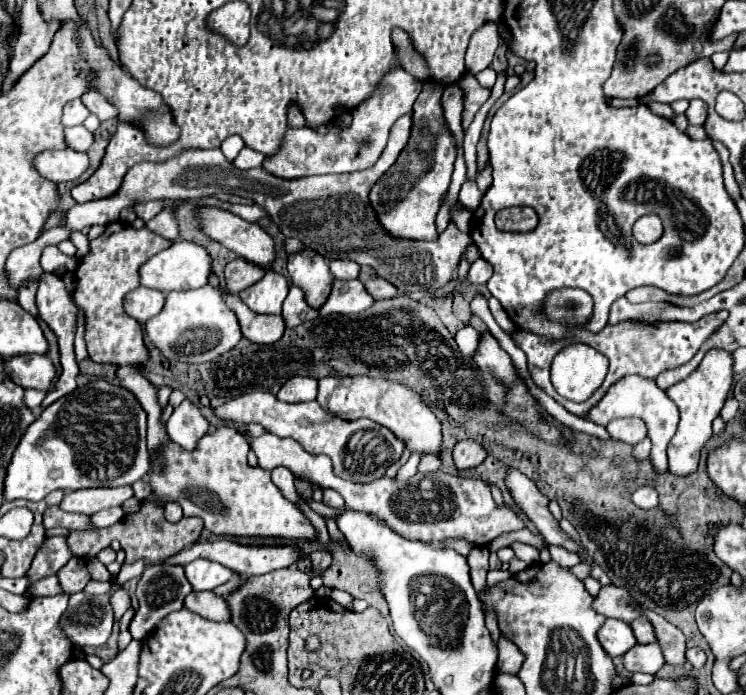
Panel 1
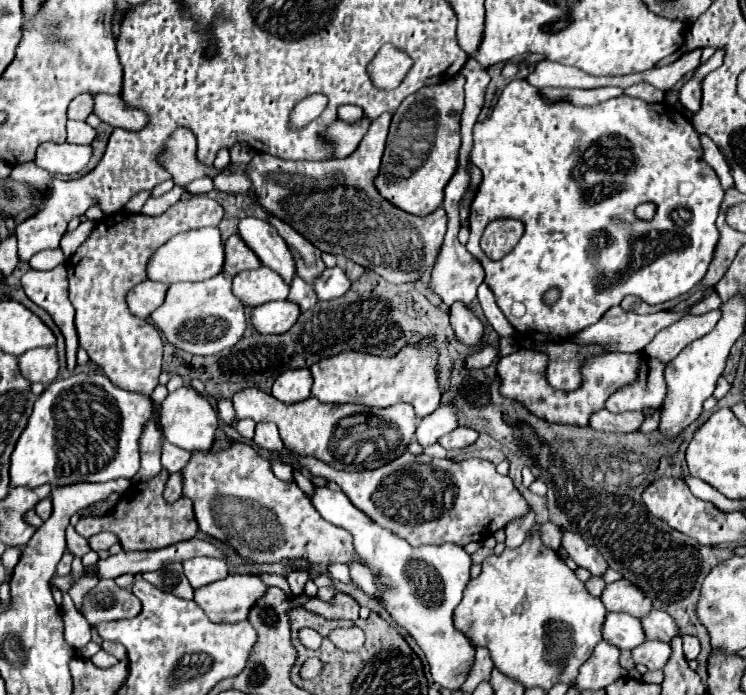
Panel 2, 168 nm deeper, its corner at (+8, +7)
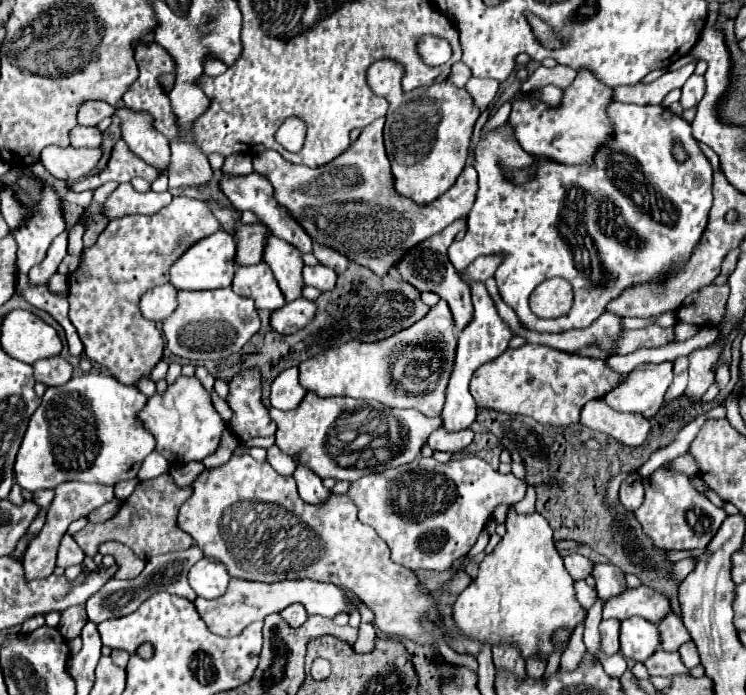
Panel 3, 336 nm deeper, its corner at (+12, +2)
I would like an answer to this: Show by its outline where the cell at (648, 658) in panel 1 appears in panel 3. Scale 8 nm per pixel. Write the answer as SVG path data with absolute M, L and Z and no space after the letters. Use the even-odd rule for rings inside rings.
M658 649L648 661L644 661L644 665L648 667L650 675L660 675L660 677L674 677L674 675L690 673L678 653L666 653L664 649Z

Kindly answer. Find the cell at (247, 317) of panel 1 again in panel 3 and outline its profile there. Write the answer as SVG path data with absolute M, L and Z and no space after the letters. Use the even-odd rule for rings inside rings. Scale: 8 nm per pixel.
M296 299L292 303L286 303L282 309L272 313L272 327L282 333L290 335L306 327L316 317L316 303L308 299Z

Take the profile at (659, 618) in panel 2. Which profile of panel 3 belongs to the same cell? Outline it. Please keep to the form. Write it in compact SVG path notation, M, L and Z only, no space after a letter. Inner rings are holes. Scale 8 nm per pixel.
M670 613L658 627L660 627L660 635L662 635L662 649L668 653L678 651L680 645L690 641L690 633L686 631L682 617L678 617L676 613Z

